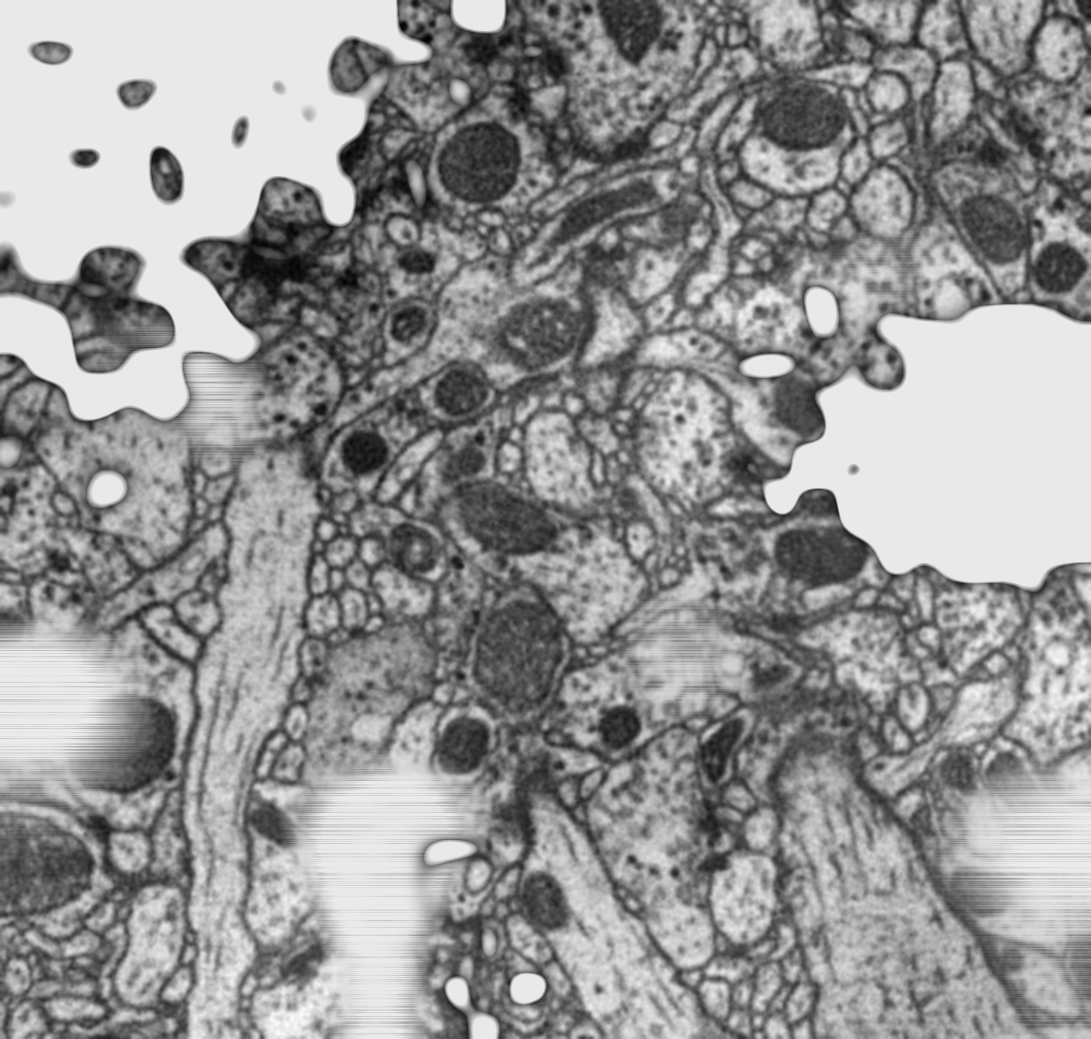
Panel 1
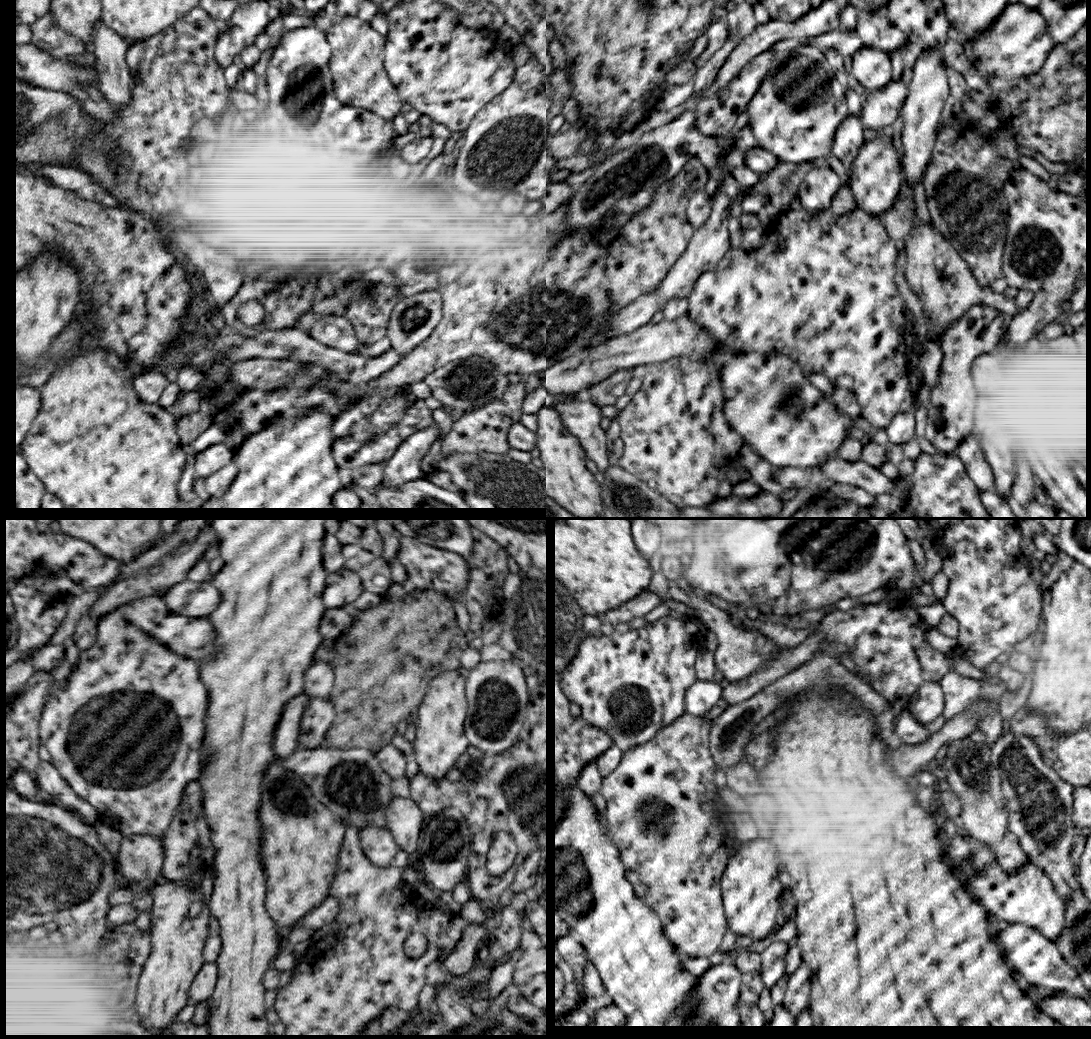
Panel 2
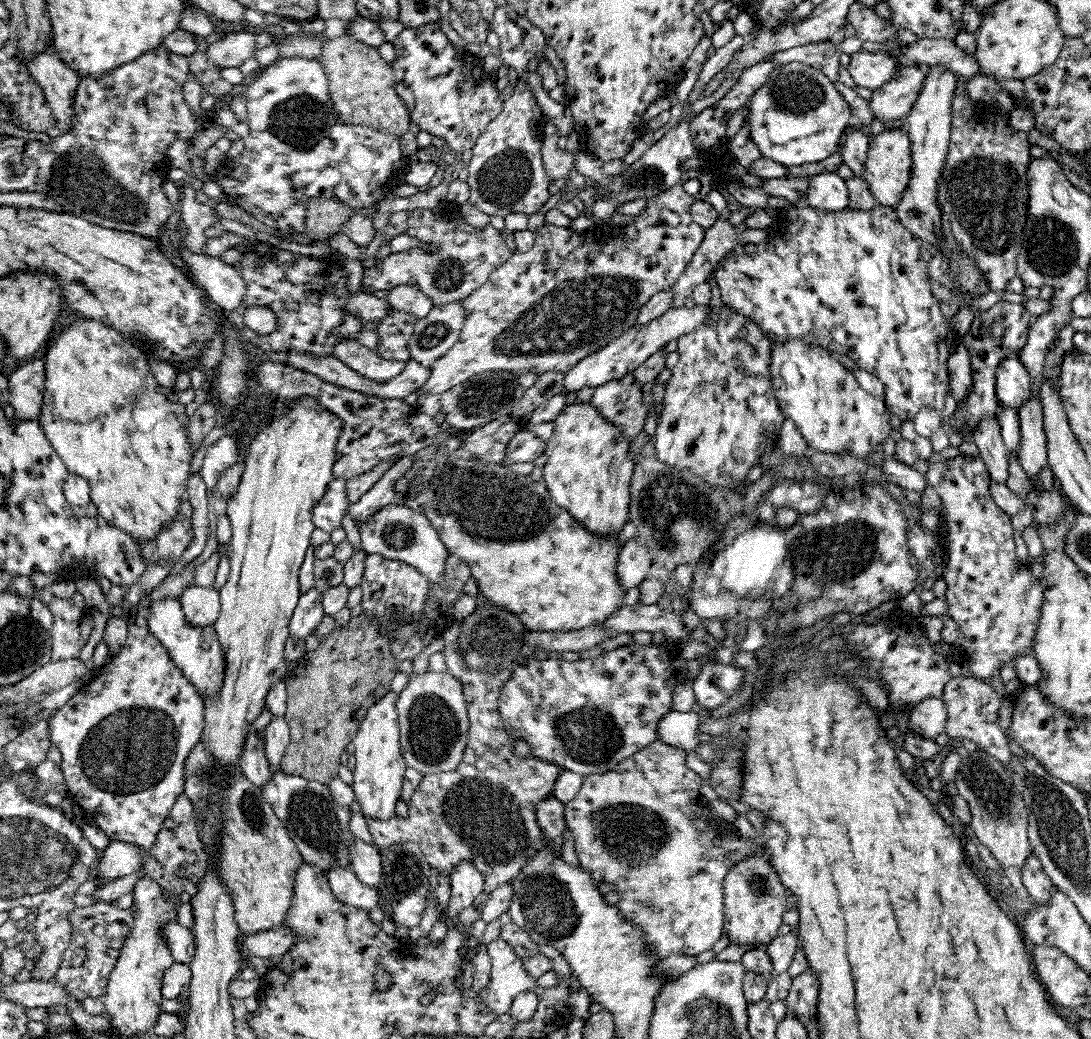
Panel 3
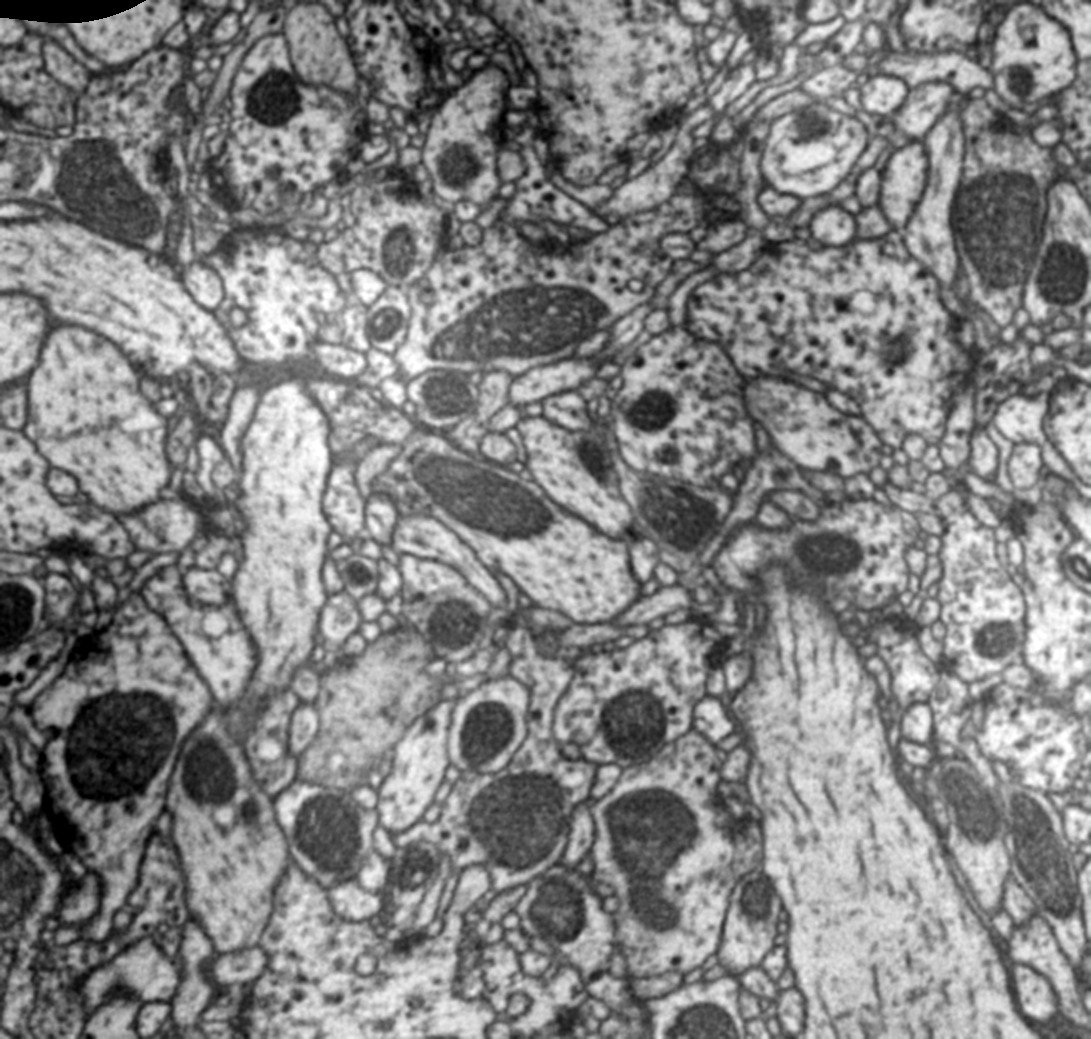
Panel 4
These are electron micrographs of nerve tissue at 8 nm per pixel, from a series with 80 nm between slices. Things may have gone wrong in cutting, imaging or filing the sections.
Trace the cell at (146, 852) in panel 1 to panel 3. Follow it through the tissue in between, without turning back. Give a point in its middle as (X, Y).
(122, 858)

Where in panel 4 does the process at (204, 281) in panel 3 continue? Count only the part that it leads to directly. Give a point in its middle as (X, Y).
(207, 286)

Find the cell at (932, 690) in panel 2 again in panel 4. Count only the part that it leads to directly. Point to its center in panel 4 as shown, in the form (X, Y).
(915, 725)

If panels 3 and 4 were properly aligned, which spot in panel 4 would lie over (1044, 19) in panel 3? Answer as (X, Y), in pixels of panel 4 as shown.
(1061, 33)

